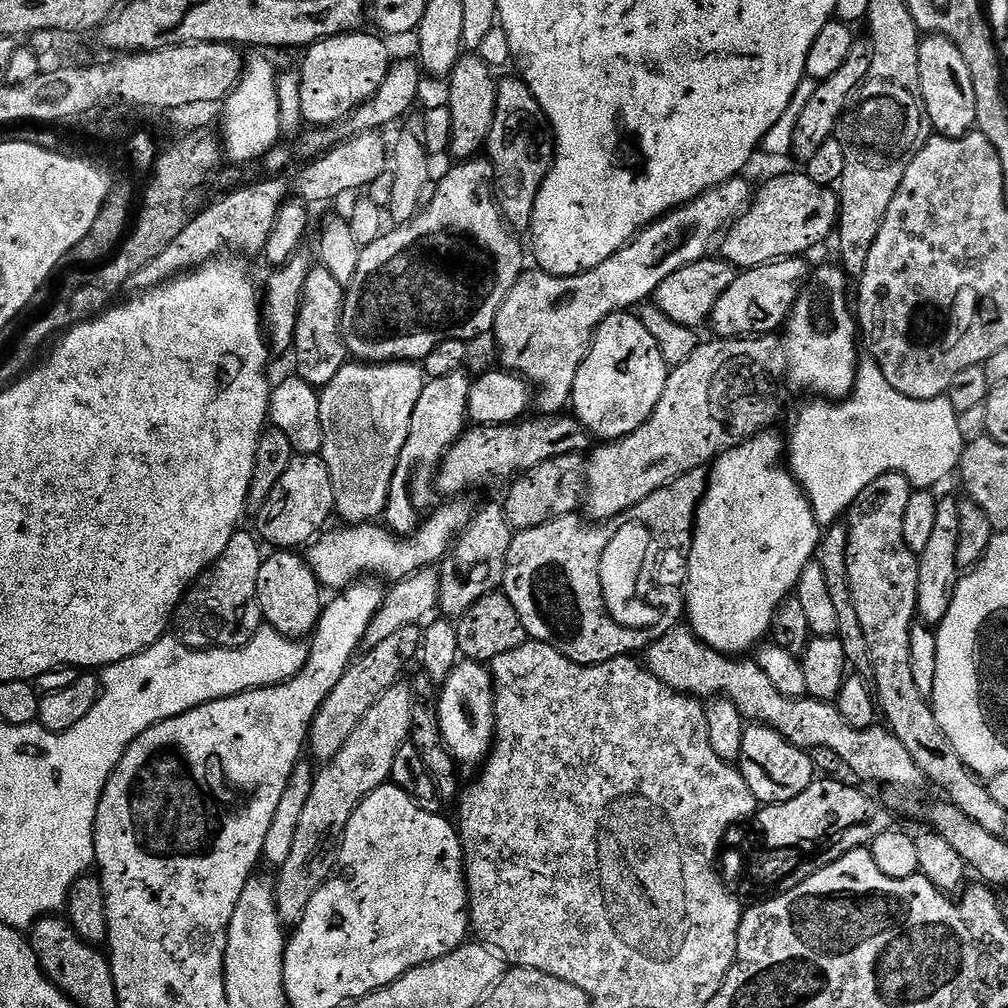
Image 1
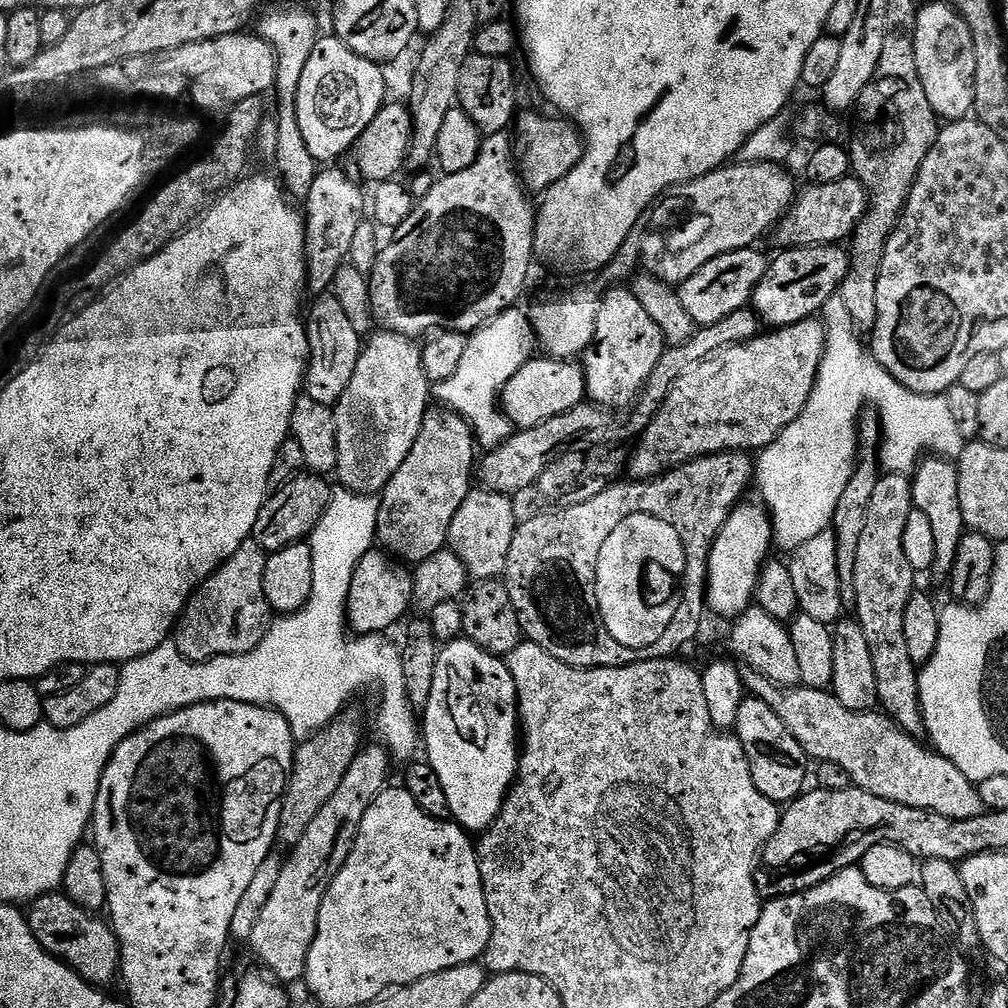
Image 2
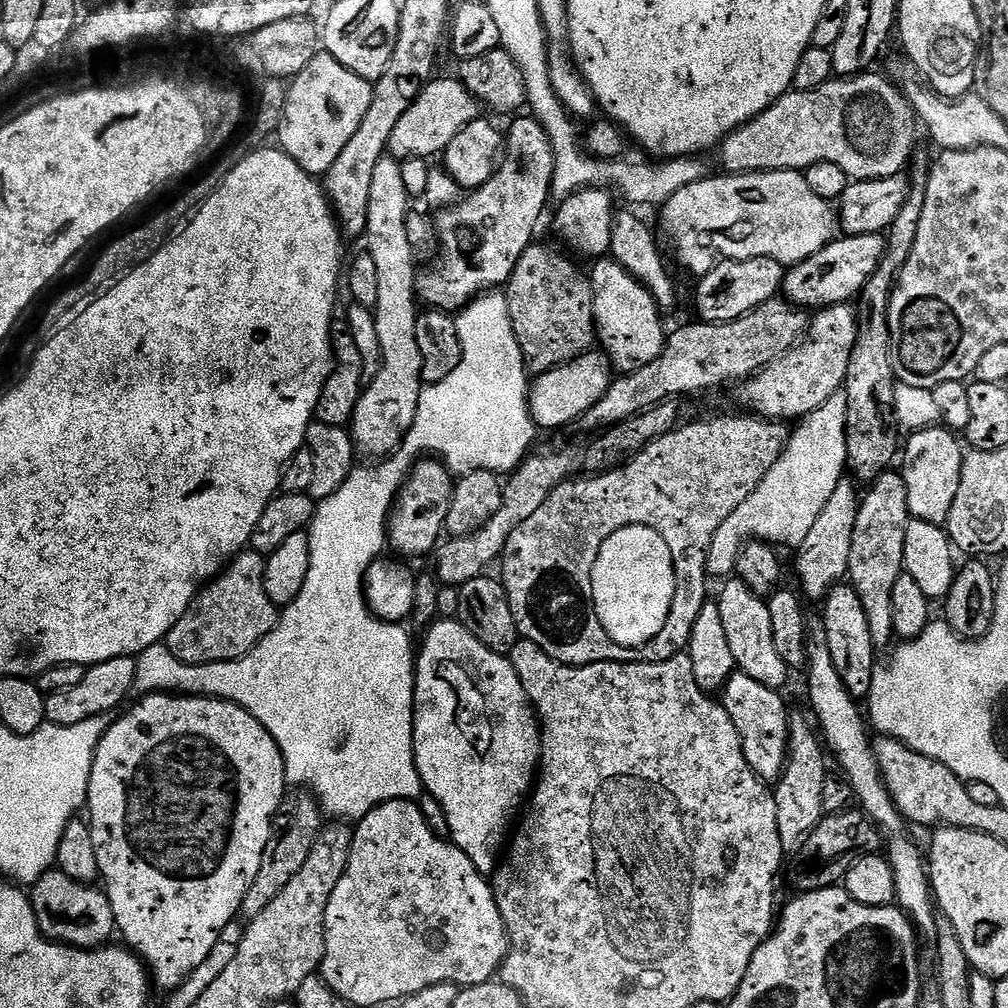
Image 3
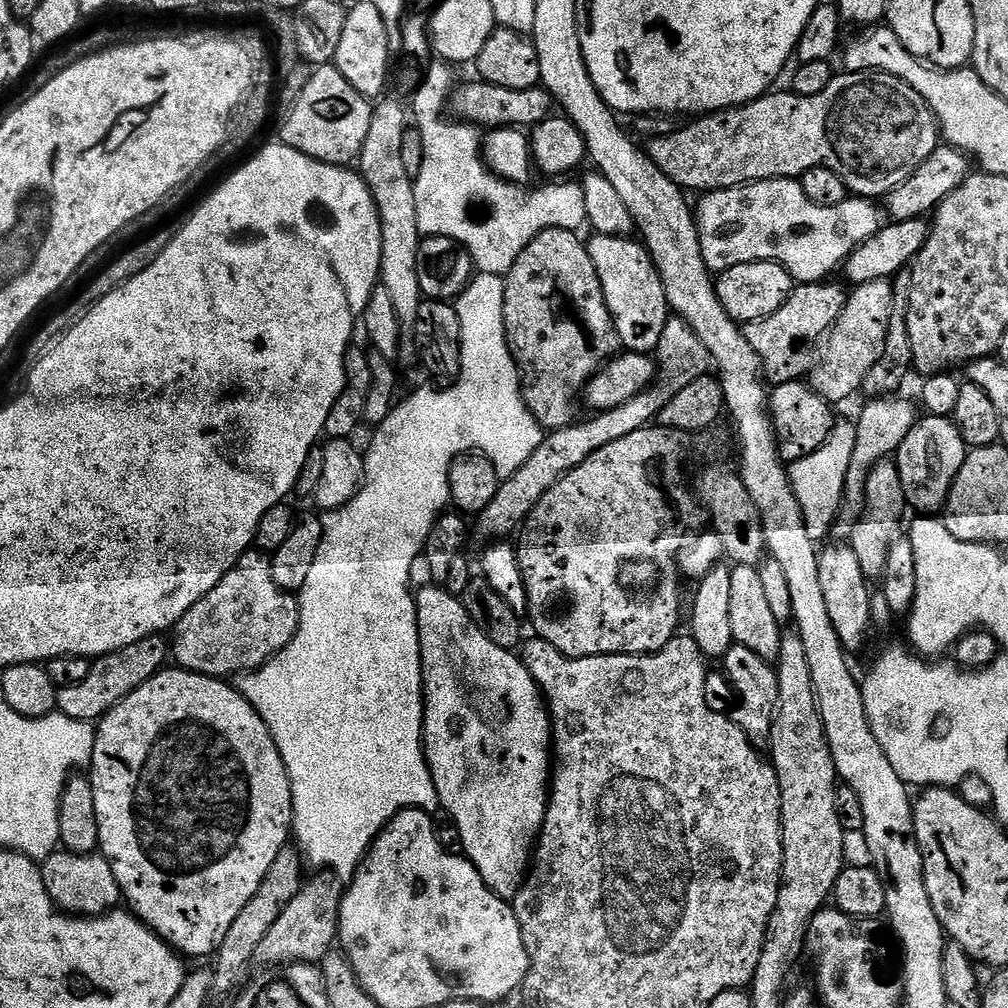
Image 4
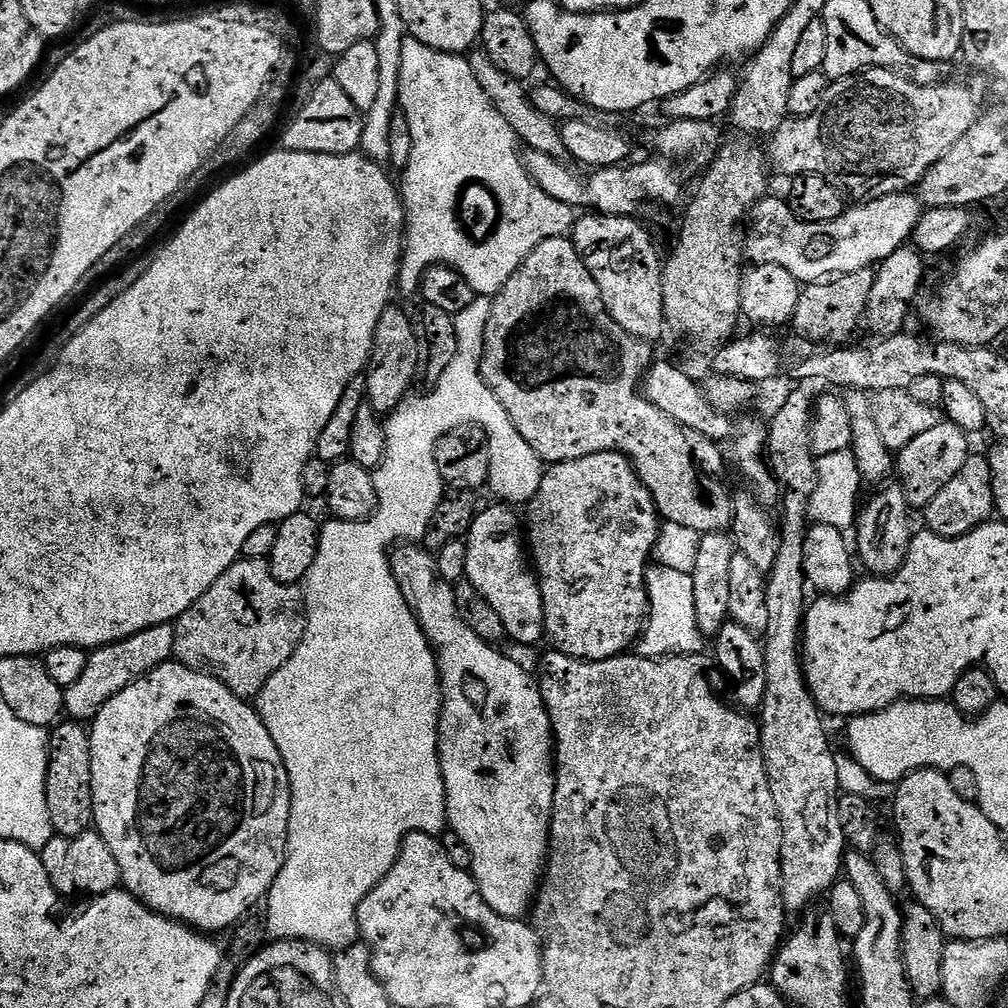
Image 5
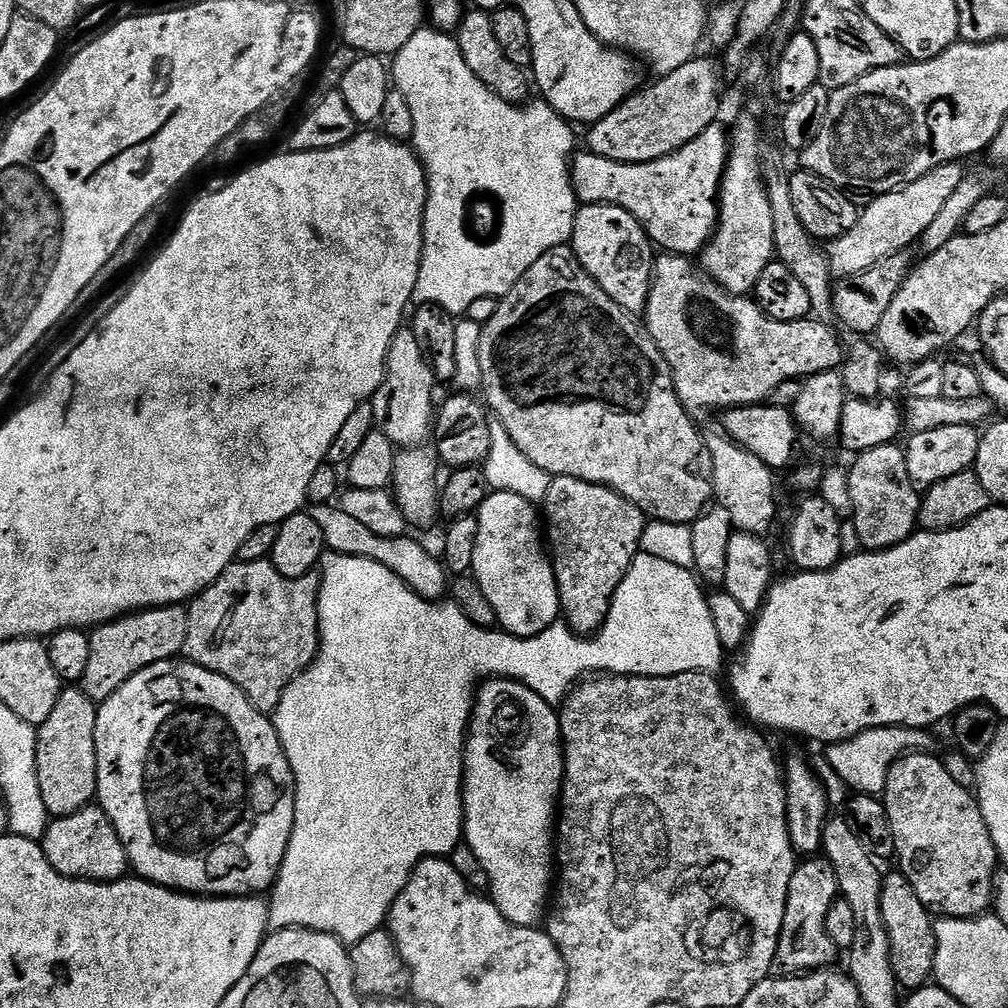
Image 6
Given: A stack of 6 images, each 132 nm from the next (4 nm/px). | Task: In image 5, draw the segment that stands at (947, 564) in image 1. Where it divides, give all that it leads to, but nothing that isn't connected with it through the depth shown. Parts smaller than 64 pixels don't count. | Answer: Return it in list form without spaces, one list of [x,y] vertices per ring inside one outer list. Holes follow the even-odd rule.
[[[941,422],[934,426],[934,430],[918,434],[918,438],[910,442],[910,446],[899,449],[894,460],[894,472],[897,477],[900,475],[899,487],[904,489],[908,503],[913,509],[927,508],[930,502],[934,502],[934,498],[938,498],[942,486],[946,486],[946,482],[950,482],[950,478],[954,478],[954,474],[958,474],[958,470],[966,466],[970,455],[968,440],[969,433],[953,424]]]

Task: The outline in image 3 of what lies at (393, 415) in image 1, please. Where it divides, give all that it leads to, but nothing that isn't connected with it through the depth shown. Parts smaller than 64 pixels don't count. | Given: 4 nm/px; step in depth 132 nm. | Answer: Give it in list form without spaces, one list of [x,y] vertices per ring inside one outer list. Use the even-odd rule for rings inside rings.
[[[385,154],[374,170],[374,179],[370,186],[370,214],[368,215],[368,230],[366,241],[370,247],[370,255],[378,266],[378,302],[374,309],[378,330],[378,339],[382,348],[382,366],[378,376],[374,378],[360,393],[360,401],[352,415],[350,431],[352,442],[357,453],[368,458],[387,458],[399,448],[405,434],[414,422],[414,414],[418,410],[420,389],[424,384],[422,378],[422,354],[418,350],[418,334],[416,333],[416,318],[418,315],[418,297],[416,295],[416,256],[412,253],[412,240],[408,237],[408,203],[410,197],[402,182],[403,163],[391,154]]]

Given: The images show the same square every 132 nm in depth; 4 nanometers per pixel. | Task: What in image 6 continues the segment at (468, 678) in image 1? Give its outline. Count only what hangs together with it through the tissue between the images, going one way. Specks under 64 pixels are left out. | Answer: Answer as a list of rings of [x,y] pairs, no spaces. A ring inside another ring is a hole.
[[[343,514],[335,515],[319,517],[320,525],[324,528],[325,545],[331,551],[343,552],[346,556],[361,556],[386,566],[386,570],[398,574],[398,578],[402,578],[402,582],[406,582],[406,586],[410,586],[410,590],[414,590],[427,600],[439,601],[443,597],[440,595],[443,592],[445,595],[449,591],[450,576],[441,557],[439,555],[431,556],[418,541],[411,540],[411,535],[395,536],[393,540],[387,540],[366,530],[366,526],[354,522],[354,518]],[[493,678],[481,683],[474,696],[472,719],[468,722],[468,735],[464,742],[464,840],[468,848],[474,850],[478,862],[482,862],[482,870],[486,870],[492,903],[511,924],[535,927],[545,915],[554,876],[554,829],[558,824],[558,805],[563,786],[564,746],[560,739],[560,718],[557,709],[547,704],[538,694],[534,694],[534,690],[516,680]]]

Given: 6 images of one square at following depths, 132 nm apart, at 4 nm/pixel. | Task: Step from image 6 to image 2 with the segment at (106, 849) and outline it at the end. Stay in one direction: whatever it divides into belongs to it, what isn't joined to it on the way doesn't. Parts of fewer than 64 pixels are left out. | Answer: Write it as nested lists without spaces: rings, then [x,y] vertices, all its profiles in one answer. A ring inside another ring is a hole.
[[[60,890],[47,892],[33,900],[26,912],[34,938],[49,954],[70,965],[87,984],[108,986],[104,984],[117,979],[120,971],[120,943],[111,923],[107,919],[99,920],[100,918],[78,906]]]

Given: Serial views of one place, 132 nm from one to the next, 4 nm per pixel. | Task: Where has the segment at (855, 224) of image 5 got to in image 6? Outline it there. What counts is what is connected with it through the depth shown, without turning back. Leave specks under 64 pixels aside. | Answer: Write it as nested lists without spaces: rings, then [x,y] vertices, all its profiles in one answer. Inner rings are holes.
[[[959,163],[943,164],[930,174],[918,178],[912,184],[906,184],[895,192],[886,192],[882,196],[869,199],[868,209],[860,213],[854,230],[842,234],[827,245],[828,265],[837,277],[853,276],[865,272],[879,260],[885,260],[899,252],[911,249],[919,241],[920,235],[934,222],[942,206],[950,199],[950,194],[958,190],[958,182],[966,175]]]

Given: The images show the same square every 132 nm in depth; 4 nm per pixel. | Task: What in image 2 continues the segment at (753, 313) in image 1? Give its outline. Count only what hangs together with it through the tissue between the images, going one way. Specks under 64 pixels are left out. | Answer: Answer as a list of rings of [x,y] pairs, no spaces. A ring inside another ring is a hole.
[[[818,244],[811,248],[789,248],[779,253],[777,260],[773,259],[768,265],[762,282],[754,290],[750,307],[765,325],[785,328],[787,324],[811,320],[826,306],[831,296],[840,291],[840,284],[848,273],[848,253],[843,247]]]

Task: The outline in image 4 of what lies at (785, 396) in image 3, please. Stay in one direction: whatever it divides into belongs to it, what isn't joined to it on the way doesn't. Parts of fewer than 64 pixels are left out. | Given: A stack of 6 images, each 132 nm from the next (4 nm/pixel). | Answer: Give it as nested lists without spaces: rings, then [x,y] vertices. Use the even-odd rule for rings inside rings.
[[[875,280],[865,284],[855,285],[847,293],[844,301],[844,309],[838,318],[838,322],[832,327],[831,332],[824,337],[818,348],[818,355],[810,369],[810,387],[817,392],[823,400],[837,402],[836,400],[848,400],[855,392],[859,393],[864,384],[864,378],[870,366],[884,351],[886,334],[890,330],[890,314],[894,306],[894,290],[892,280]]]

